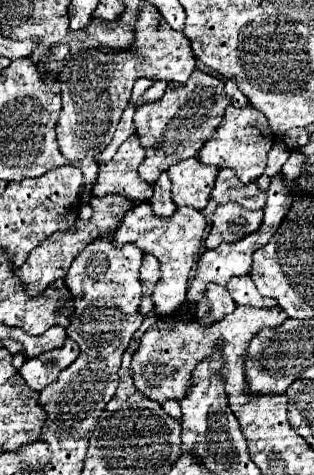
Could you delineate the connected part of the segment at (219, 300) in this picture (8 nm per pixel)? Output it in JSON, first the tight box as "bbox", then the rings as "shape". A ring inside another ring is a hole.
{"bbox":[196,284,236,326],"shape":[[[214,284],[206,292],[206,298],[202,298],[202,302],[198,302],[196,318],[198,318],[200,324],[210,326],[210,324],[218,322],[220,318],[224,318],[226,314],[234,312],[234,308],[236,308],[236,304],[230,298],[230,294],[226,292],[226,288]]]}

